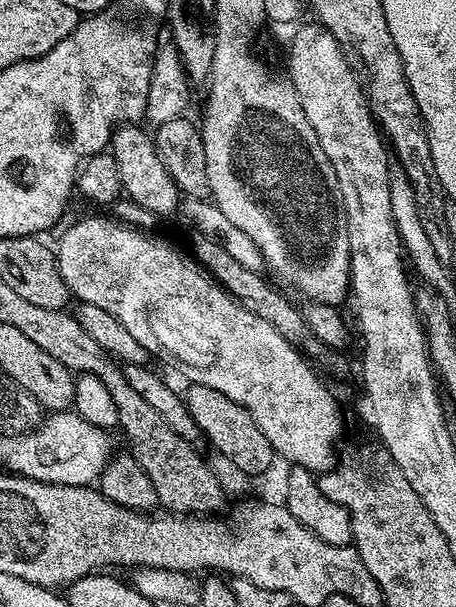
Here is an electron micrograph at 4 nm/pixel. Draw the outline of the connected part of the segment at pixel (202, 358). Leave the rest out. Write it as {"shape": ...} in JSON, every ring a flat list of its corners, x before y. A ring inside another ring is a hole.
{"shape":[[83,218,80,222,73,223,64,232,59,246,57,245,55,263,59,265,61,280,65,280,72,295,79,302,97,304,97,308,105,308,105,312,109,312,109,316,115,316,121,324,125,324,125,329,136,338,137,344,141,344,147,349,147,353,152,359,160,358,161,361,168,362,177,373,184,374,188,378,186,380,188,383,205,384,209,388,217,388,217,392,225,392,225,396,229,396,229,400,237,400,237,404,241,404,241,408,245,408,249,412,249,416,253,416,253,420,257,420,257,428,261,428,261,432,265,432,265,440,269,440,269,444,280,459,288,458,288,463,304,466,305,469,312,472,331,469,337,461,335,445,338,444,339,437,343,434,343,414,339,411,339,402,331,395,330,388,315,375,316,367,300,351,291,347,288,340,281,336,272,324,267,324,265,320,261,320,260,316,247,311,238,299,227,293,209,275,207,270,196,262,195,258,191,256,182,258,169,243,162,242,159,238,150,238,151,234,142,229,136,229,134,226,108,218]]}

